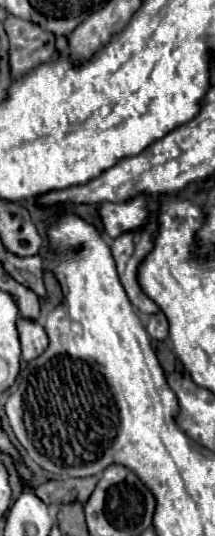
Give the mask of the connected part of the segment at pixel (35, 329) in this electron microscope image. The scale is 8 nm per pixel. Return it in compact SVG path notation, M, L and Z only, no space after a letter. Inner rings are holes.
M20 316L18 318L18 332L20 332L20 344L22 344L22 358L26 362L34 360L48 348L48 336L40 322Z

